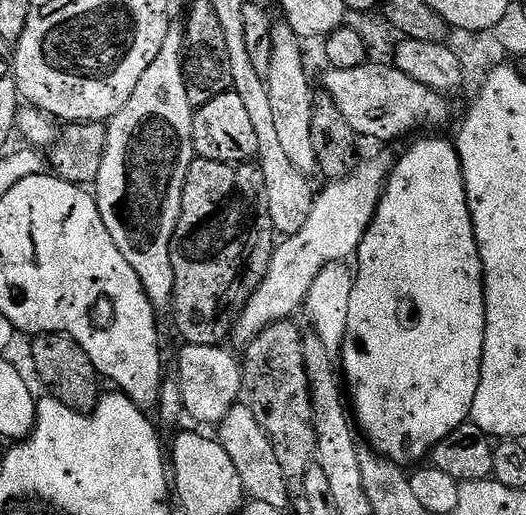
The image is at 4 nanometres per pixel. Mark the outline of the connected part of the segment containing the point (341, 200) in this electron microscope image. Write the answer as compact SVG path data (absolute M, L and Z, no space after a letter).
M380 157L374 158L373 161L361 160L353 173L346 175L341 181L328 181L325 189L321 193L319 190L315 194L310 207L310 215L306 215L306 227L302 227L302 231L285 236L273 249L270 267L266 271L262 283L254 291L254 295L248 300L244 310L240 312L240 319L230 334L233 342L236 340L240 347L246 347L259 333L266 331L266 327L279 321L289 320L296 315L292 313L298 312L299 309L301 312L316 276L327 265L347 262L355 254L378 211L378 203L381 195L384 194L384 185L388 181L389 172L389 162L384 162Z

